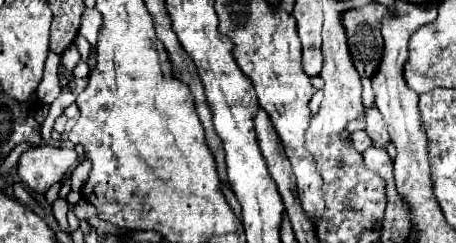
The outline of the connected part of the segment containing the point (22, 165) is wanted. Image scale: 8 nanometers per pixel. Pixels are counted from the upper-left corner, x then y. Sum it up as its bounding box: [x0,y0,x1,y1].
[17,147,77,195]

